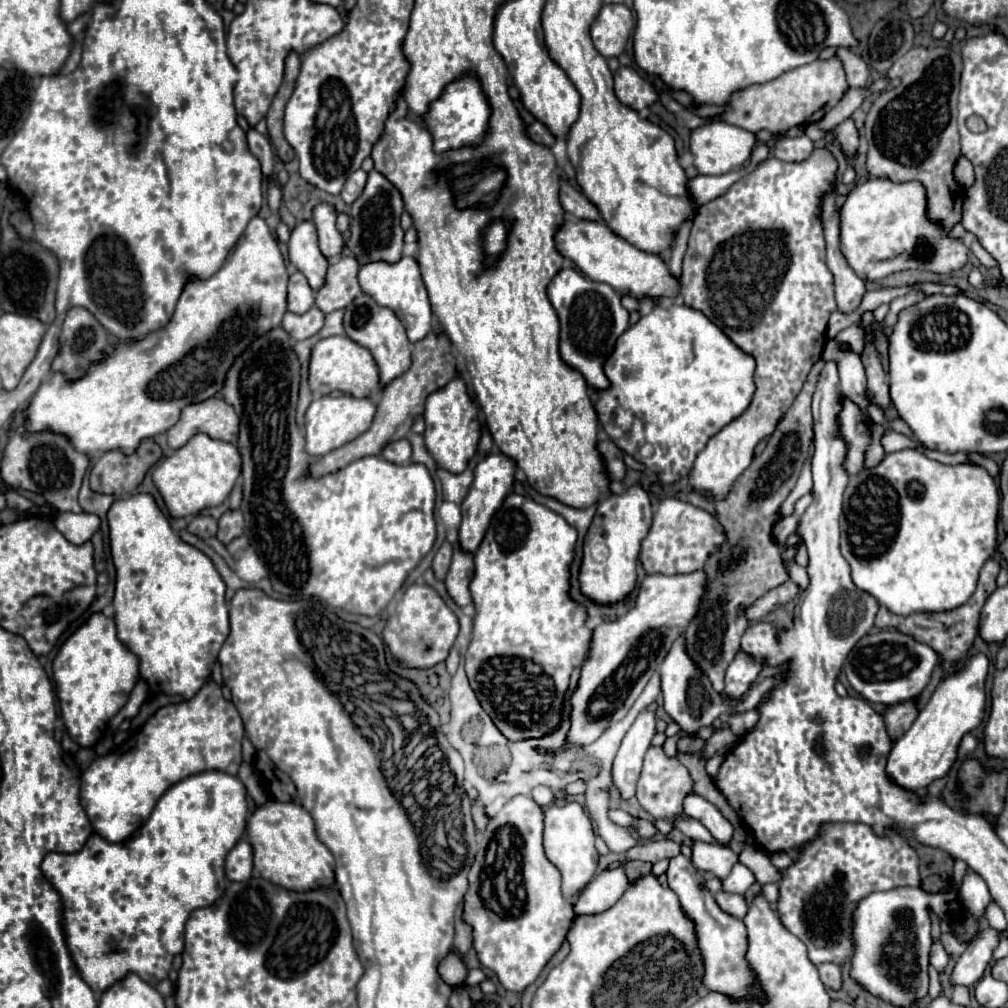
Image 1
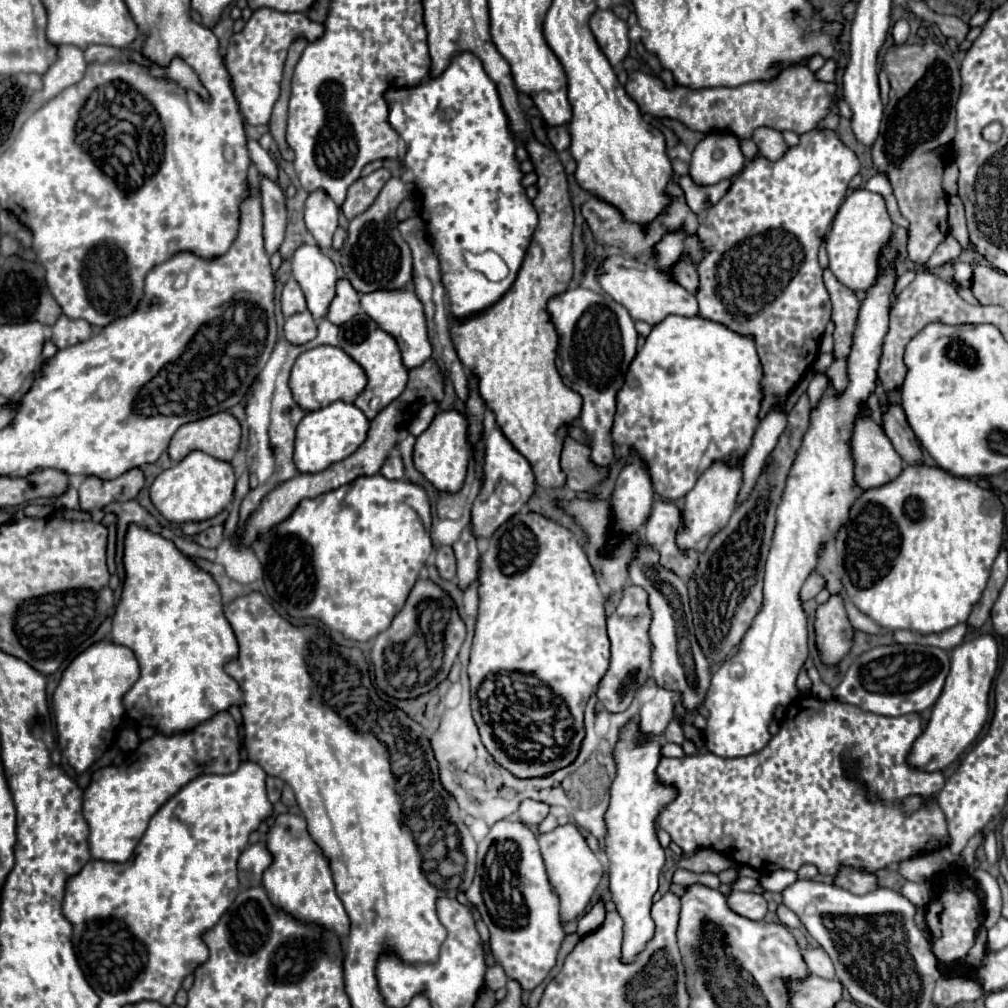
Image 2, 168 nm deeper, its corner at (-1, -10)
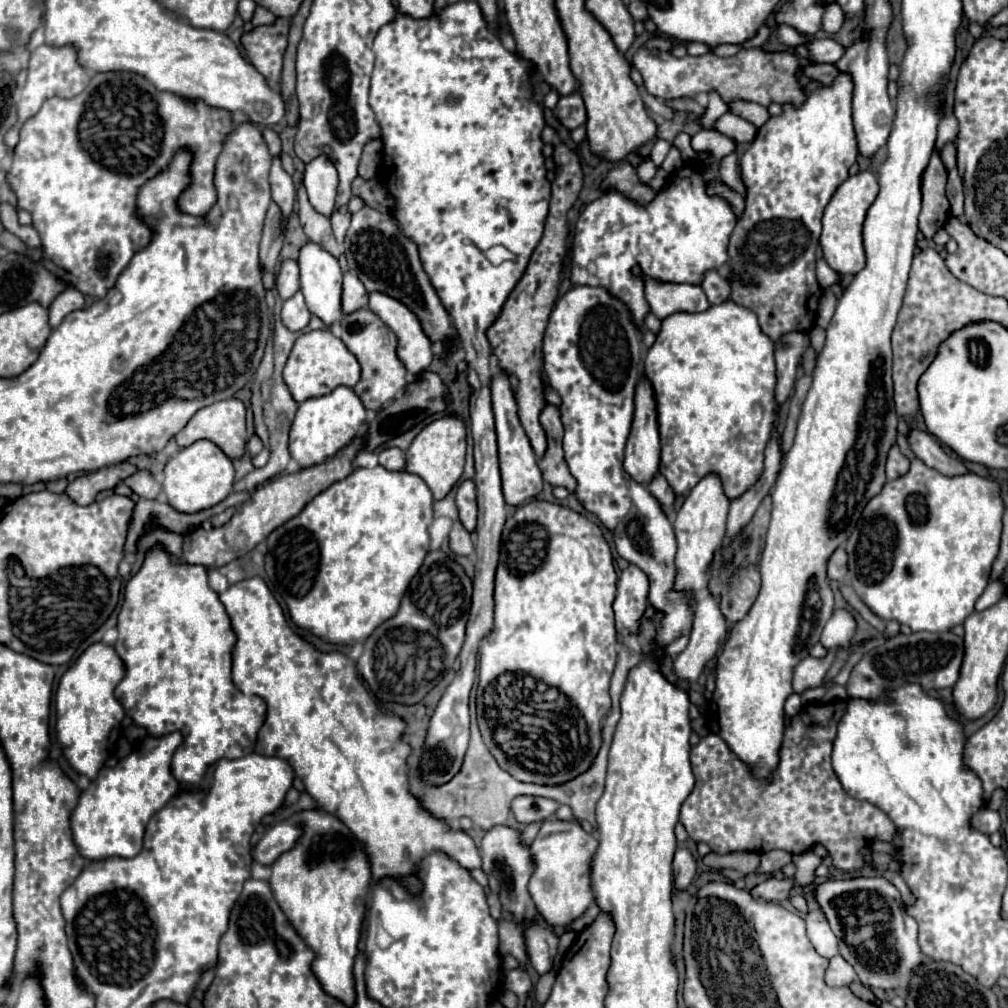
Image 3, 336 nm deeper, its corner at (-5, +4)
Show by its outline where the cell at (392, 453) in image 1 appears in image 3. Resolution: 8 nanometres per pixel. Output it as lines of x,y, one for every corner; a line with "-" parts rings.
390,447
390,449
380,451
378,459
380,459
380,465
386,467
386,469
390,469
390,471
402,471
406,467
404,451
398,449
398,447

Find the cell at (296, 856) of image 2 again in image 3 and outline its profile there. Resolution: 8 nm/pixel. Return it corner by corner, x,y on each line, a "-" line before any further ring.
322,809
300,811
296,825
302,829
302,835
290,851
272,863
270,887
296,933
316,951
312,969
326,993
352,1007
356,999
352,965
370,893
368,857
358,839
334,815

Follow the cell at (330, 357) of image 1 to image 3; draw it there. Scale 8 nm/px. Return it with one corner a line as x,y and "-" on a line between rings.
308,331
308,333
302,333
294,343
290,359
284,367
284,381
292,397
298,403
302,403
312,397
322,397
340,385
354,387
360,381
360,363
348,351
342,339
338,339
330,331

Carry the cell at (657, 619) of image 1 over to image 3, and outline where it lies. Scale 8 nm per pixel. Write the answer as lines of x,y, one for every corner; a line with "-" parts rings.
628,565
618,579
618,595
614,601
616,629
636,635
646,611
646,573
636,565

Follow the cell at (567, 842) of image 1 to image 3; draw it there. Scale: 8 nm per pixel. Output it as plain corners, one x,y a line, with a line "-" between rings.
546,819
530,849
536,859
536,871
530,879
530,895
542,917
546,917
552,927
566,925
580,917
594,901
590,861
598,849
598,841
586,833
578,821

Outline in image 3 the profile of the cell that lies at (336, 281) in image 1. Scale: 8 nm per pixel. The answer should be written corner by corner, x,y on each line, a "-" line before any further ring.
344,273
344,289
342,289
342,311
344,313
352,313
358,311
360,307
366,307
366,297
368,291
362,285
362,281
358,281
358,277
354,273

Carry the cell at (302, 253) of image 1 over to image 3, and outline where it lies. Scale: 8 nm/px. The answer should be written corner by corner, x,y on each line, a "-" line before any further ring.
308,241
302,249
300,249
300,257
298,257
298,265
300,265
300,291
306,297
306,305
310,309
312,315
320,317
324,323
334,325
338,323
340,315
342,315
342,307
340,307
340,293
342,293
342,269
338,259
328,253
324,247
320,247
318,243

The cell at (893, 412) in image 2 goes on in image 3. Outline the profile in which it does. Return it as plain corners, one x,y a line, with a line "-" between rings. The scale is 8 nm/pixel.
918,429
908,431
908,445
914,457
924,461
928,467
940,471
942,475
958,475
966,473
962,461
956,461
944,453
940,443
930,433
920,433

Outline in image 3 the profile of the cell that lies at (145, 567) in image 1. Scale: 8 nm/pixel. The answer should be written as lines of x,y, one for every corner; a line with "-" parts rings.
156,543
154,547
146,549
144,553
144,563
140,567
140,571
136,575
130,577
130,581
126,583
124,587
124,603
122,603
122,609
120,609
120,615
118,615
118,641
116,641
116,651
118,655
122,657
124,665
126,665
126,677
118,683
114,695
118,697
118,701
124,705
126,709
126,715
132,717
132,721
136,725
142,725
148,729
150,735
158,737
158,735
166,735
166,733
174,733
174,731
180,731
184,735
184,743
182,747
176,749
176,755
172,759
172,775
182,781
182,783
198,783
206,769
216,763
218,759
238,759
238,757
244,757
248,751
254,749
254,741
256,741
256,733
264,721
264,713
266,713
266,703
258,697
258,695
248,695
248,693
242,693
236,689
234,681
232,681
232,649
236,645
236,633
232,629
232,623
230,623
230,617
222,605
222,601
218,599
218,593
210,589
208,585
208,569
202,567
202,565
190,565
190,563
182,563
174,559
166,547
162,543

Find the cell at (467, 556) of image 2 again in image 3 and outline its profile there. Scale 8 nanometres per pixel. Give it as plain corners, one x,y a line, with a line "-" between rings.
464,481
458,487
456,505
458,505
458,511
460,511
460,523
466,527
468,533
474,533
478,509
476,509
476,493
474,493
474,483
472,481

